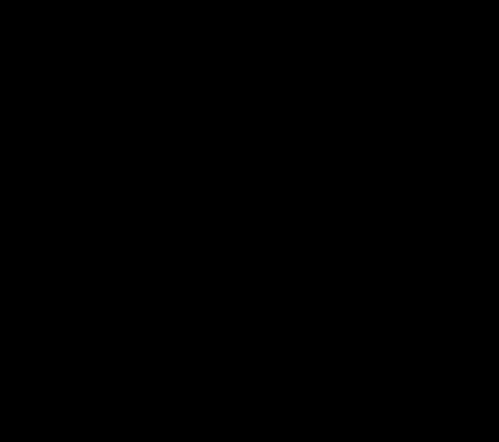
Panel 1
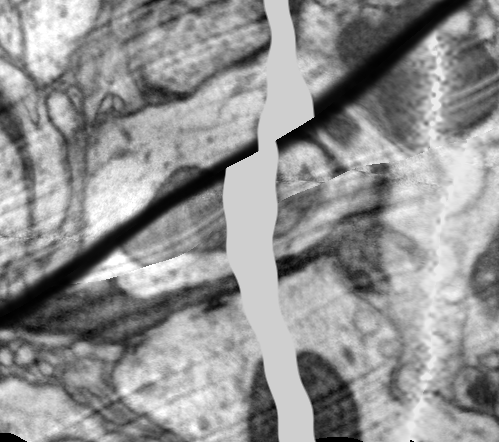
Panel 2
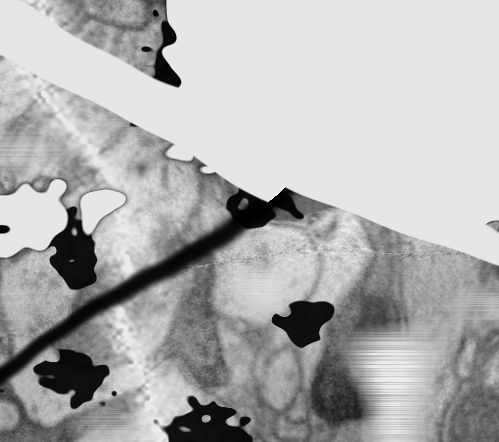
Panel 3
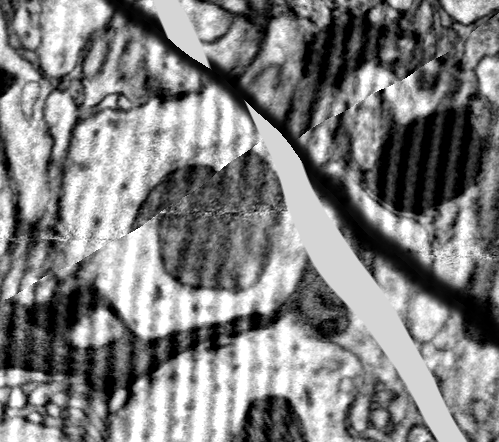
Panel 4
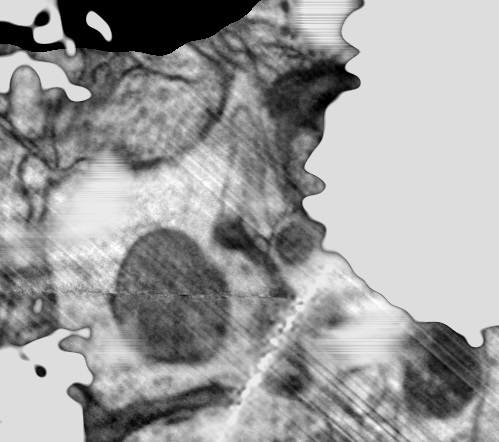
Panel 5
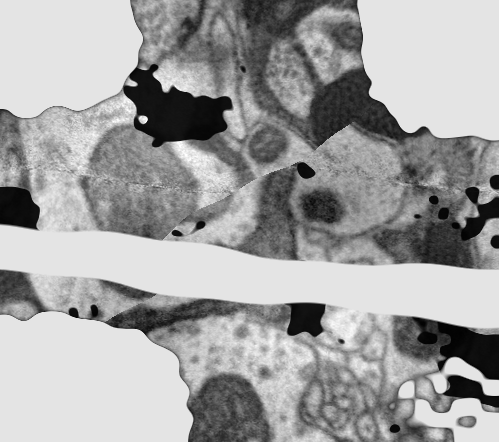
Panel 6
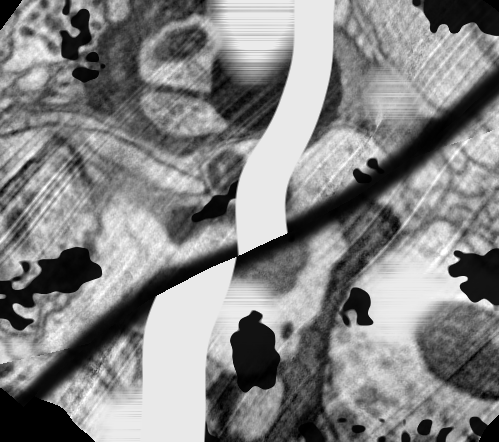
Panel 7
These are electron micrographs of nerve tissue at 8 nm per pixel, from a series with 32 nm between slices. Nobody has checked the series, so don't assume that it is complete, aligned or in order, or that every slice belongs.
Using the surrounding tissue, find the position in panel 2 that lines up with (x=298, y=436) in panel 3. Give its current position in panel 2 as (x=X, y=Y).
(x=456, y=317)

